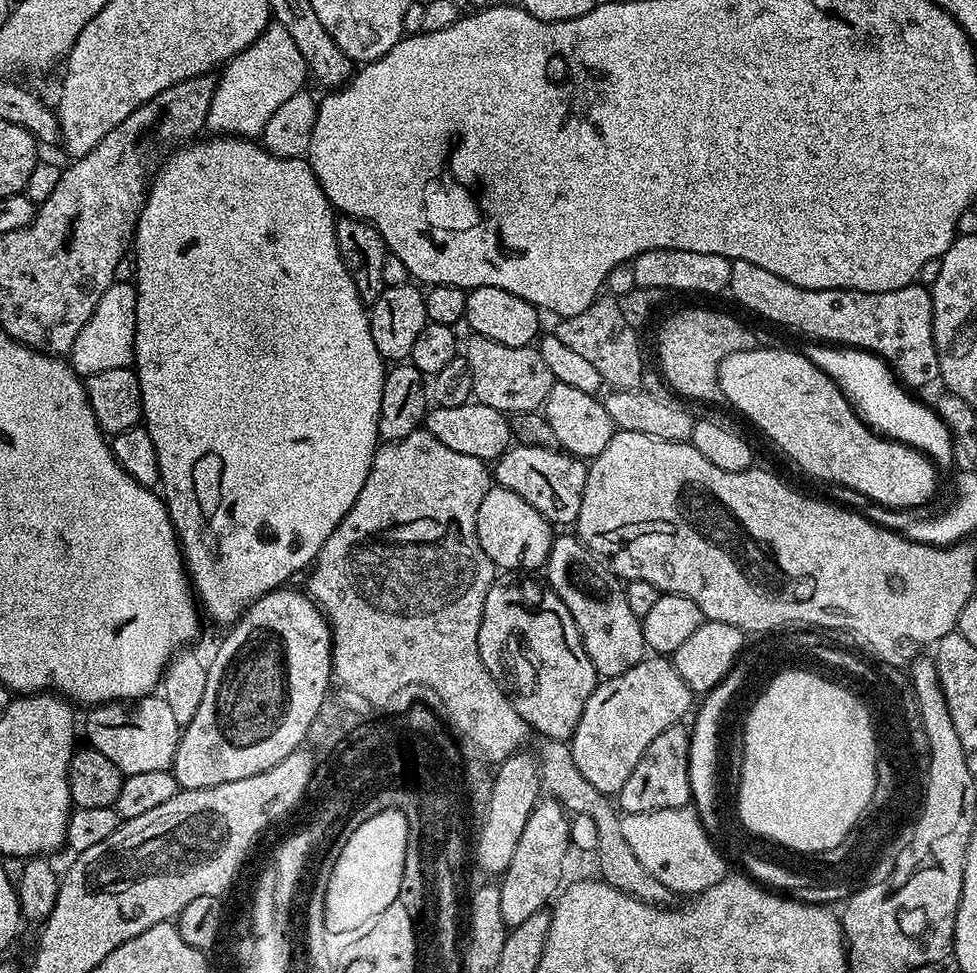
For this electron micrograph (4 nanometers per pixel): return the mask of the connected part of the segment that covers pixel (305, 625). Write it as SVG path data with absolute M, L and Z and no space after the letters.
M293 586L275 588L273 592L267 592L262 598L258 598L240 615L239 620L227 629L228 637L220 644L220 649L212 656L212 661L207 661L206 690L202 694L202 703L194 713L194 718L183 725L180 733L180 741L174 754L174 762L170 771L176 775L181 789L185 788L209 788L218 786L222 782L234 782L238 778L250 778L254 774L262 774L270 770L270 766L278 766L278 762L286 759L290 753L297 751L305 743L310 724L314 722L320 707L329 699L328 683L333 683L332 675L332 625L324 617L320 607L312 600L307 591L300 592Z

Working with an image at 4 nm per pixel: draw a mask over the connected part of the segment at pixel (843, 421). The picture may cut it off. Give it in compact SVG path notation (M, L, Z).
M757 346L750 350L742 350L741 352L730 354L720 363L720 388L724 391L724 400L727 403L732 403L746 419L753 420L806 475L813 476L816 480L829 480L832 484L841 484L842 487L849 488L852 492L861 492L866 498L865 501L893 509L916 510L919 504L926 503L936 492L938 469L932 460L914 448L897 443L895 440L887 439L872 431L867 424L864 424L860 420L858 414L852 409L850 402L843 396L839 386L827 374L820 370L814 362L808 360L803 351L791 352L788 348L763 348L763 346Z

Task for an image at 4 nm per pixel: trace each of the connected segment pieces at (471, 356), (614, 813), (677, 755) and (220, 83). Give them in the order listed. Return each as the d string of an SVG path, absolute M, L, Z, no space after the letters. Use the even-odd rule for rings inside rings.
M477 335L467 341L466 347L475 403L494 406L494 410L505 414L543 409L554 381L550 366L542 362L539 347L502 346L502 342Z
M545 739L543 743L540 752L538 751L540 782L543 791L549 797L555 797L561 803L564 811L573 817L586 815L593 819L598 829L598 846L594 852L597 857L600 856L599 875L610 886L614 886L642 902L661 906L671 905L674 893L662 882L658 882L658 878L654 878L654 874L650 874L646 870L646 866L642 866L642 862L638 862L638 854L634 854L634 850L630 850L630 842L626 842L626 834L622 834L621 813L618 811L617 805L613 801L611 804L608 801L611 799L605 793L594 790L594 786L590 786L590 782L586 782L582 770L578 770L578 762L574 762L571 747L565 741Z
M683 723L670 726L646 746L646 754L634 766L634 774L626 778L626 786L618 793L621 813L653 812L689 807L692 799L690 788L690 742L689 729Z
M269 23L253 44L223 65L216 81L214 98L210 98L204 127L209 133L221 136L259 137L266 122L270 122L270 117L278 111L278 106L290 102L294 94L301 92L305 87L304 79L307 81L309 76L308 64L298 51L294 38L290 38L280 24Z

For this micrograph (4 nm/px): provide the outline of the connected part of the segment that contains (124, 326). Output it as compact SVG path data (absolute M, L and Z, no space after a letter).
M122 280L113 281L99 299L90 321L79 331L74 346L68 353L69 363L76 374L86 378L105 370L129 368L135 361L133 338L136 333L137 292L135 285Z

